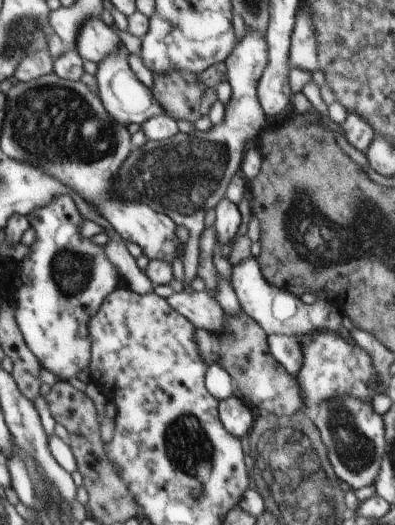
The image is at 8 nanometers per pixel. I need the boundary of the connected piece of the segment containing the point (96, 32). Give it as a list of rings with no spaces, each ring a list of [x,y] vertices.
[[[92,18],[81,28],[77,39],[77,52],[86,61],[99,64],[106,56],[114,54],[123,44],[122,39],[99,18]]]

